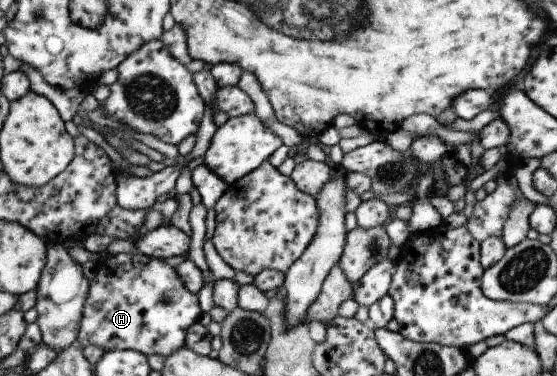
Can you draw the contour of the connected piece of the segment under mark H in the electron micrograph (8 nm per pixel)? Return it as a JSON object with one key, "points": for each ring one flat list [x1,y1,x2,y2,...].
{"points":[[121,253,97,263,94,279,84,304,78,342,106,351,133,349,145,356,169,356,179,351,187,339,188,328,202,312,197,295,190,293,179,273,163,259,141,253]]}

